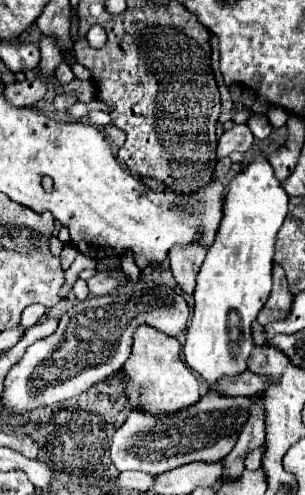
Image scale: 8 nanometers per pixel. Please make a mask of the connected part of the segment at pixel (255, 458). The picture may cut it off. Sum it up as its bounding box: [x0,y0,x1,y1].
[245,446,265,470]

